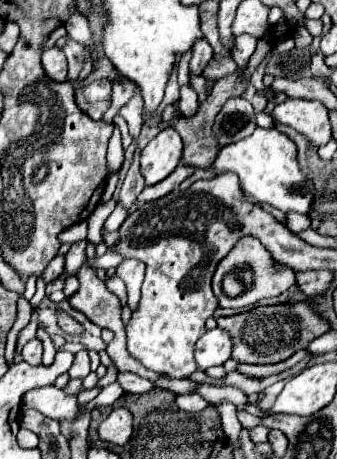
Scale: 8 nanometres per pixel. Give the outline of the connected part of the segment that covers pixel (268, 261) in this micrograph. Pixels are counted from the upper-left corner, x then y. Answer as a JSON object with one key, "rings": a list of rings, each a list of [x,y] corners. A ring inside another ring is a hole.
{"rings":[[[243,237],[243,241],[239,241],[239,245],[235,245],[235,249],[219,263],[215,275],[213,275],[213,293],[219,301],[219,307],[233,307],[233,309],[239,309],[239,307],[247,307],[247,305],[253,305],[261,299],[267,299],[267,297],[277,297],[281,295],[283,291],[287,291],[293,283],[295,283],[295,273],[293,269],[289,267],[283,267],[279,273],[275,273],[273,269],[273,257],[271,253],[261,245],[261,241],[255,241],[253,237]],[[247,267],[251,267],[251,285],[249,287],[243,287],[243,291],[235,297],[229,297],[223,289],[223,279],[233,273],[233,271],[245,271]]]}

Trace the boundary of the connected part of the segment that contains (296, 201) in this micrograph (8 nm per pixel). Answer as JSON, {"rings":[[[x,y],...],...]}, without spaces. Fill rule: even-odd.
{"rings":[[[257,127],[249,137],[231,143],[227,147],[221,147],[215,163],[213,163],[217,175],[225,171],[233,171],[239,175],[241,189],[251,195],[259,203],[269,203],[271,207],[289,213],[311,213],[313,205],[313,187],[307,175],[299,167],[297,159],[297,145],[283,133],[279,133],[275,127],[261,129]]]}

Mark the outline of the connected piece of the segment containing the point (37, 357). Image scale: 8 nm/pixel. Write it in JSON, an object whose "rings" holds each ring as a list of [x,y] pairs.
{"rings":[[[31,339],[25,347],[23,347],[23,359],[29,363],[29,365],[39,365],[41,363],[41,353],[43,353],[43,347],[41,347],[41,341],[39,339]]]}

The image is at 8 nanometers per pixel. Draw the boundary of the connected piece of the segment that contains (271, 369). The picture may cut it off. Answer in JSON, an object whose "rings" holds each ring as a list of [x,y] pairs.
{"rings":[[[299,351],[293,357],[289,357],[287,361],[281,361],[281,363],[275,363],[275,365],[239,365],[239,371],[249,375],[249,377],[267,377],[267,375],[275,375],[275,373],[281,373],[281,371],[293,367],[295,363],[299,363],[307,355],[309,355],[307,351]]]}

